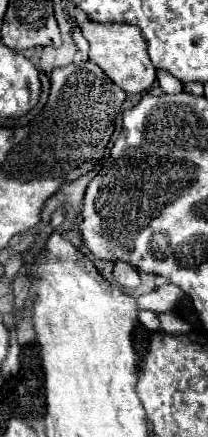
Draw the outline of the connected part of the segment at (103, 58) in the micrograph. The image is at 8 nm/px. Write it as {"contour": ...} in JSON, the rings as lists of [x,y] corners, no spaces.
{"contour":[[[85,21],[85,23],[81,23],[81,33],[91,45],[89,59],[95,61],[107,73],[107,77],[115,85],[119,85],[127,95],[141,95],[151,89],[151,85],[155,81],[155,69],[147,55],[145,37],[141,37],[141,31],[137,27],[123,25],[123,23],[105,25],[105,23]]]}

